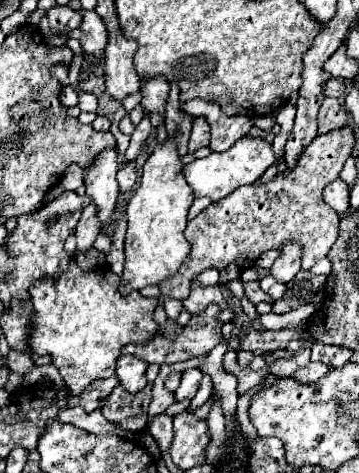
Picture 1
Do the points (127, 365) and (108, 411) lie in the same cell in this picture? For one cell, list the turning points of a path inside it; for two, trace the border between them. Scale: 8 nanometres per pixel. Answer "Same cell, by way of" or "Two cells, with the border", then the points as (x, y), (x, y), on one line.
Two cells, with the border (119, 383), (128, 392), (131, 392), (132, 394), (140, 392), (140, 390), (143, 390), (149, 383)

